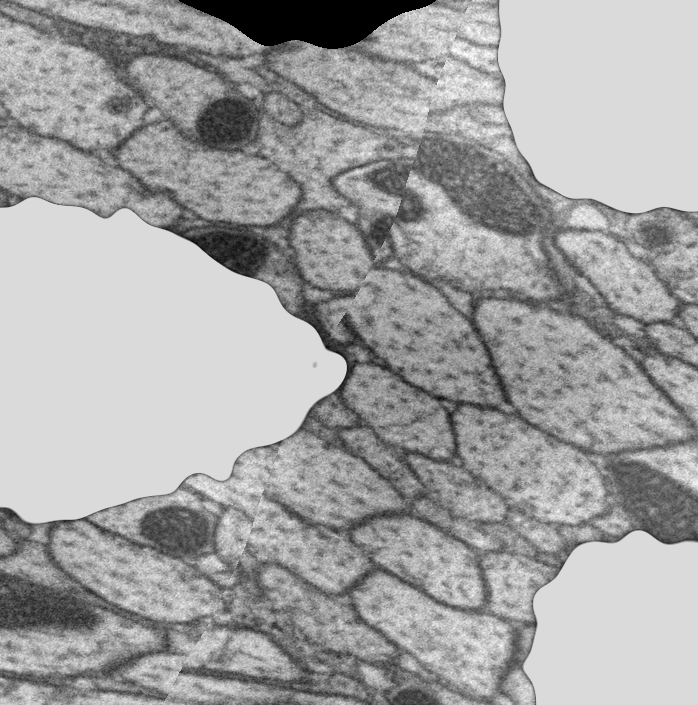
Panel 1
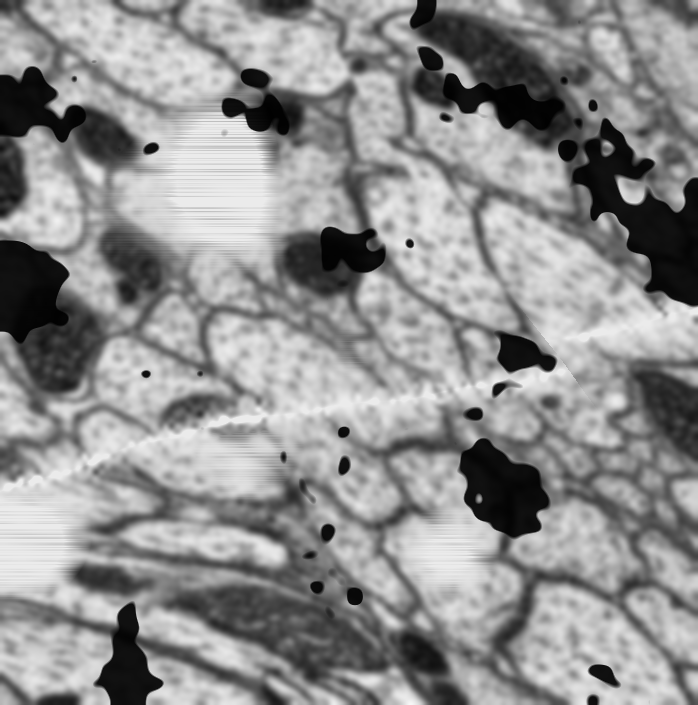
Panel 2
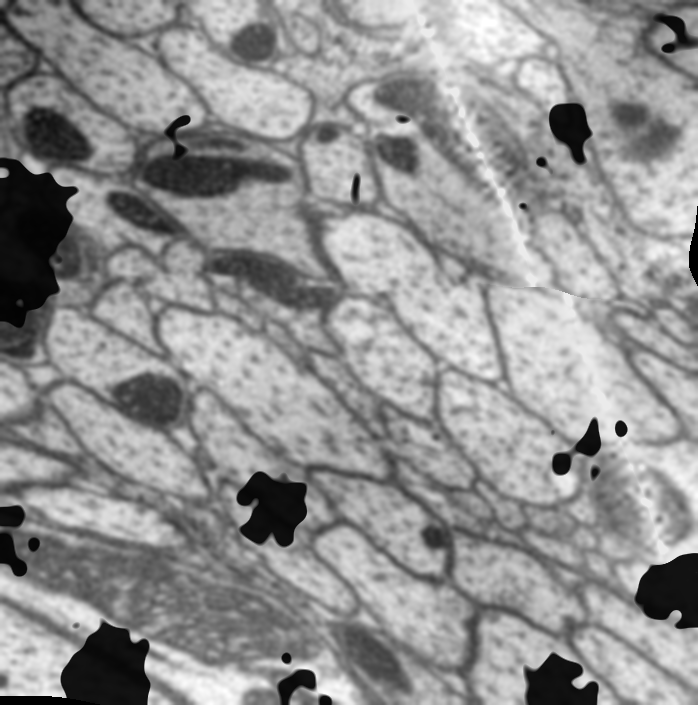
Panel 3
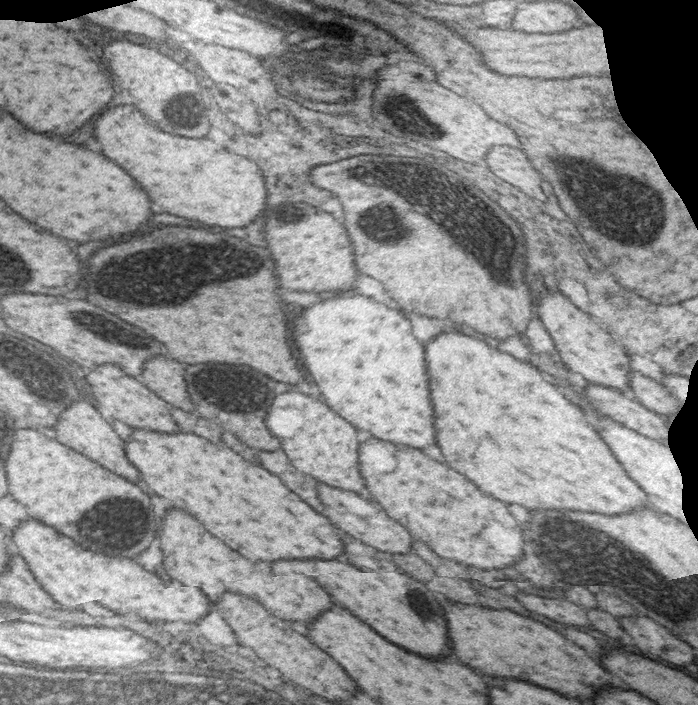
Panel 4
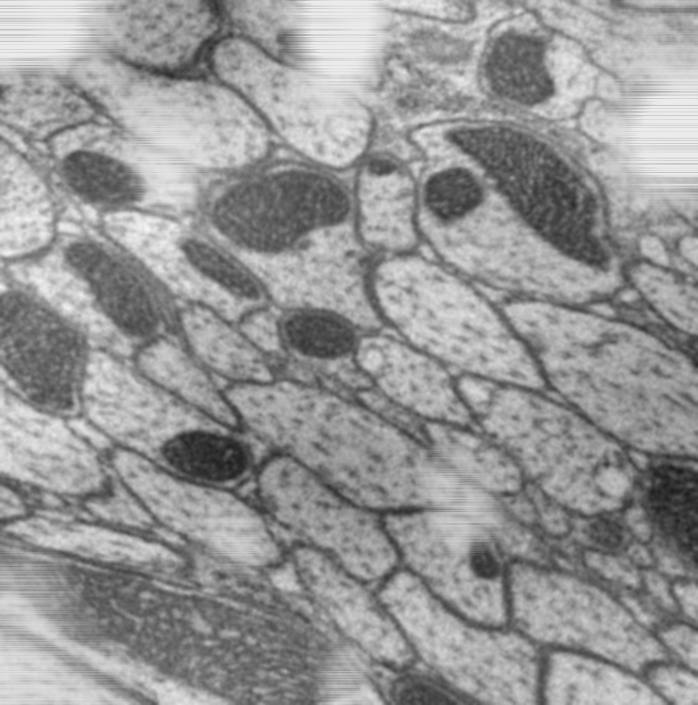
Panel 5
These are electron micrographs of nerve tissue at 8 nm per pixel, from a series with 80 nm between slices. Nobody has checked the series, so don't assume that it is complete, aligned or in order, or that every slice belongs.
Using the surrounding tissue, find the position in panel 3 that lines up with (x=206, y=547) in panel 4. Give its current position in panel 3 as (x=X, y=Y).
(x=246, y=443)

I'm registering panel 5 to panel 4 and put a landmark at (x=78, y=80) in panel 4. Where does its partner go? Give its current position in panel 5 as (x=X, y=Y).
(x=177, y=13)

